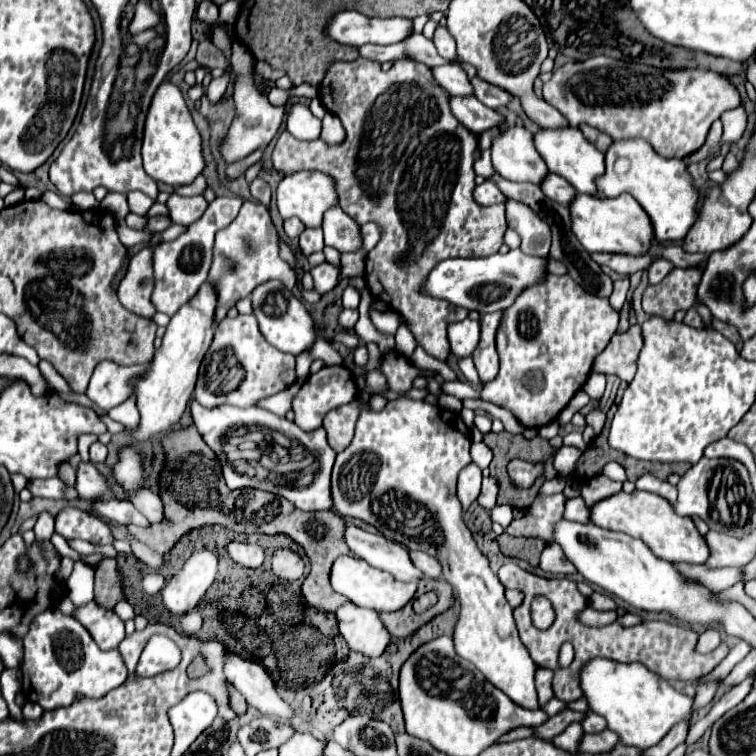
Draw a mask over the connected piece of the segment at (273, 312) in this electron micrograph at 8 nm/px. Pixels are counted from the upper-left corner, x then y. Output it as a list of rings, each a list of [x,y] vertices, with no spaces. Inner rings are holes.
[[[267,281],[261,283],[253,293],[253,313],[259,321],[259,329],[263,333],[263,337],[279,351],[283,353],[291,353],[291,355],[301,355],[305,351],[309,351],[317,339],[315,333],[315,325],[313,325],[313,317],[311,313],[305,309],[305,305],[291,293],[287,291],[281,281]]]

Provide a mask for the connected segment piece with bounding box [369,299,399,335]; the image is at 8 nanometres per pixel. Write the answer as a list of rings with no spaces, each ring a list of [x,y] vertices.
[[[375,299],[369,305],[369,319],[373,321],[373,325],[383,331],[383,333],[395,333],[395,329],[399,327],[399,317],[395,311],[387,311],[387,313],[377,313],[375,311]]]

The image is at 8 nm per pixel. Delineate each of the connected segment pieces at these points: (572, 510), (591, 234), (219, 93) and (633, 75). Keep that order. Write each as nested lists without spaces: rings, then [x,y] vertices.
[[[583,497],[567,499],[563,517],[565,517],[565,519],[569,519],[569,521],[577,521],[577,523],[587,523],[587,521],[589,521],[589,511],[587,511],[587,505],[585,505]]]
[[[577,193],[569,205],[571,213],[571,231],[587,249],[587,253],[629,253],[641,255],[649,249],[653,235],[651,221],[647,213],[639,207],[639,203],[629,195],[621,193],[621,197],[591,197],[587,193]]]
[[[225,71],[223,77],[217,77],[217,79],[213,79],[213,81],[209,83],[207,93],[205,93],[205,97],[209,99],[209,103],[217,103],[217,101],[223,97],[223,93],[225,93],[225,89],[227,89],[227,83],[229,83],[229,71]]]
[[[591,57],[587,61],[561,65],[553,71],[553,77],[543,85],[543,99],[549,105],[557,107],[573,127],[583,121],[611,135],[613,139],[641,137],[649,141],[659,155],[677,159],[683,159],[701,149],[711,123],[719,119],[723,111],[741,105],[739,91],[729,81],[729,77],[723,77],[723,73],[709,69],[651,69],[649,65],[635,65],[611,57]]]

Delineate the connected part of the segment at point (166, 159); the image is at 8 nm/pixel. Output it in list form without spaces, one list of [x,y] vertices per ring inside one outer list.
[[[167,79],[163,81],[163,85],[159,85],[159,91],[155,91],[155,97],[151,101],[151,111],[147,113],[141,157],[143,157],[143,169],[147,171],[149,177],[173,187],[191,183],[205,167],[201,155],[201,135],[191,119],[191,113],[183,101],[179,87]]]

